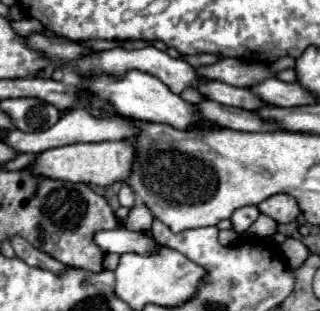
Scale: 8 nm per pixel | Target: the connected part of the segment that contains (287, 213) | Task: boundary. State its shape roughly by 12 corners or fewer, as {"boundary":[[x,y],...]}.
{"boundary":[[274,194],[258,210],[276,222],[294,222],[300,214],[290,194]]}

